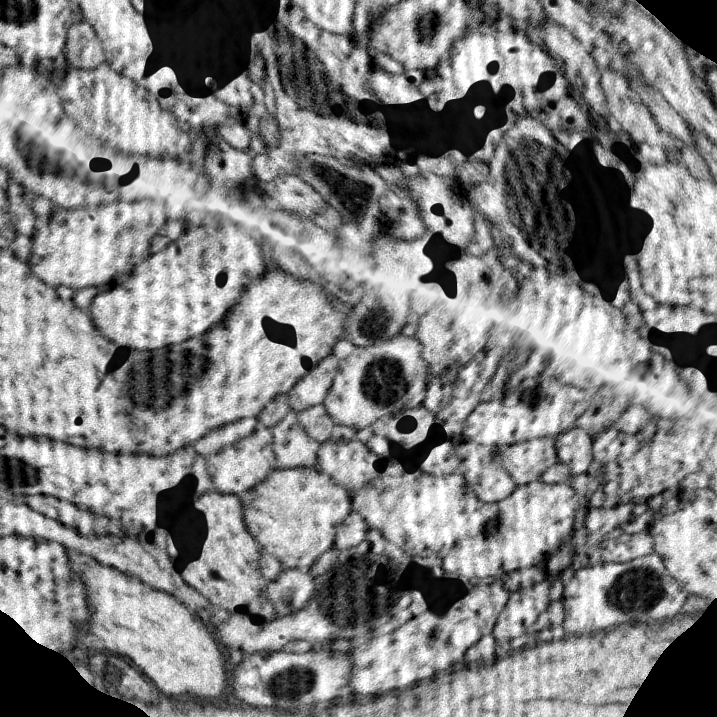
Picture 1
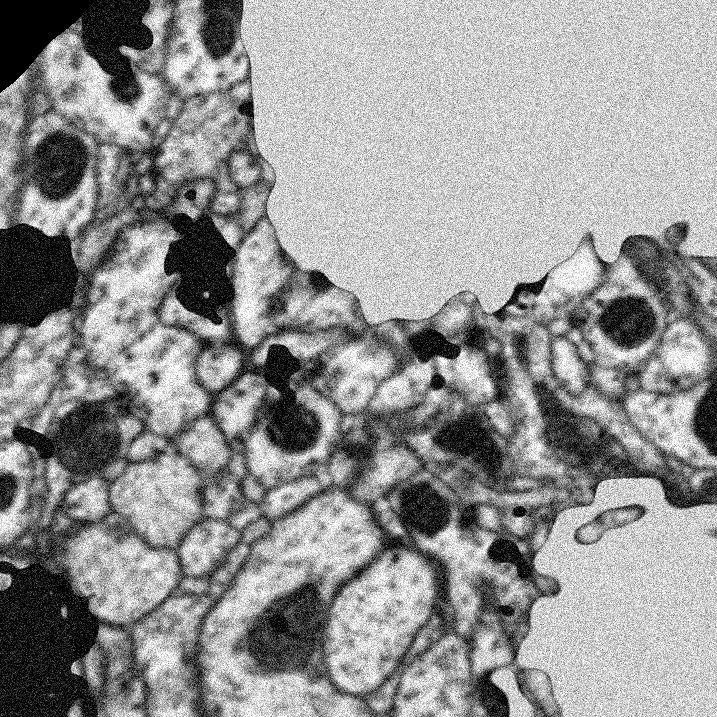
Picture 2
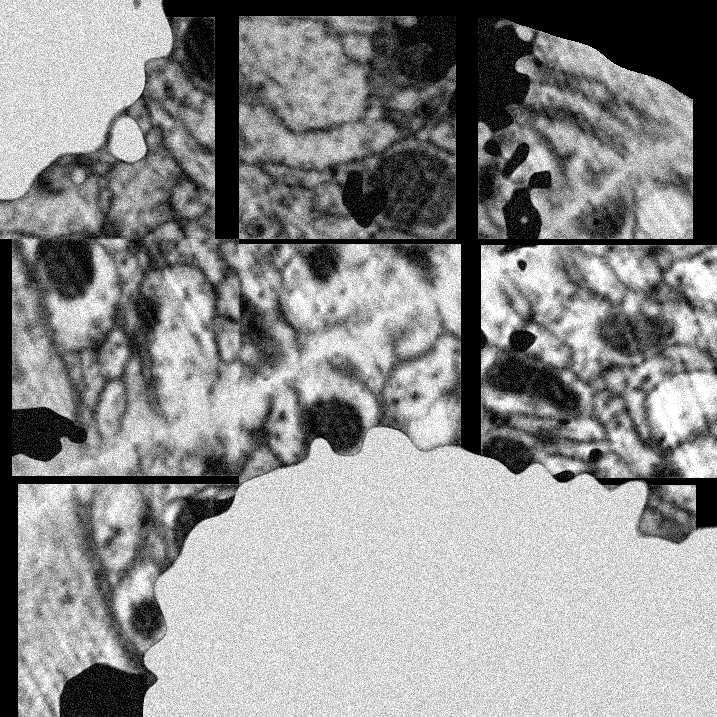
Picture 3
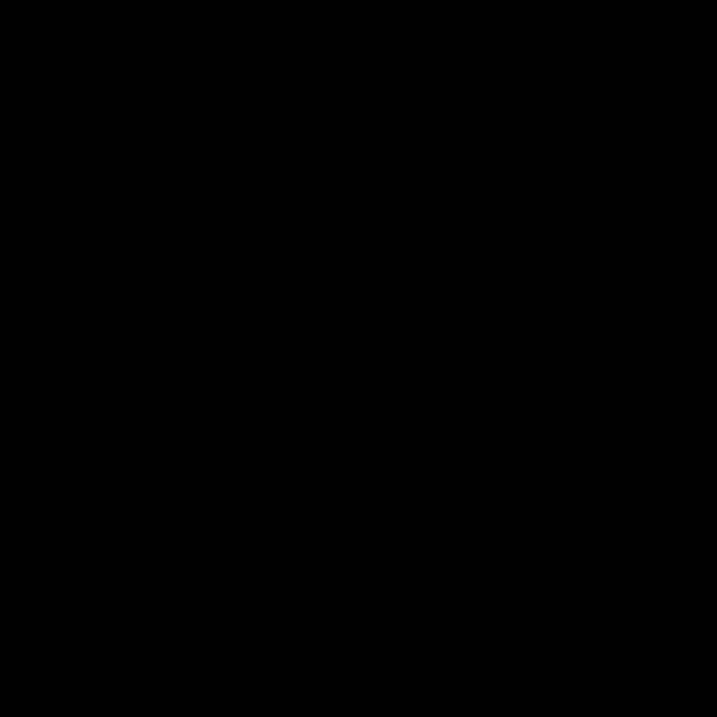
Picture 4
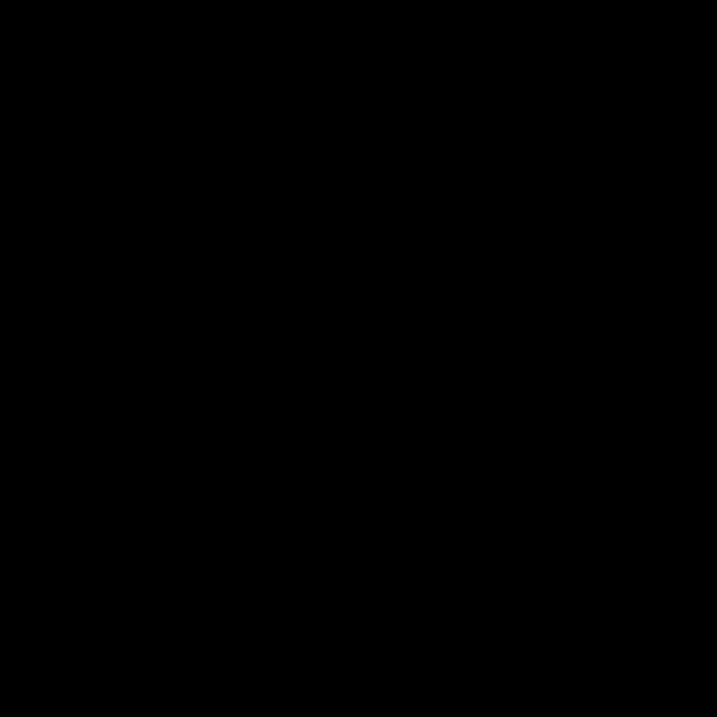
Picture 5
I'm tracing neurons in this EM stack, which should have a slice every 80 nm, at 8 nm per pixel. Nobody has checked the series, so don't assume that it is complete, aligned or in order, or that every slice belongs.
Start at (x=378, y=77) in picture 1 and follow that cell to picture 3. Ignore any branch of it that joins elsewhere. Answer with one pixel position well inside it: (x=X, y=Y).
(x=594, y=269)

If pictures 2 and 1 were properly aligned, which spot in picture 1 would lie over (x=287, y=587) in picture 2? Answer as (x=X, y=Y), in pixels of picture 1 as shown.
(x=212, y=378)

